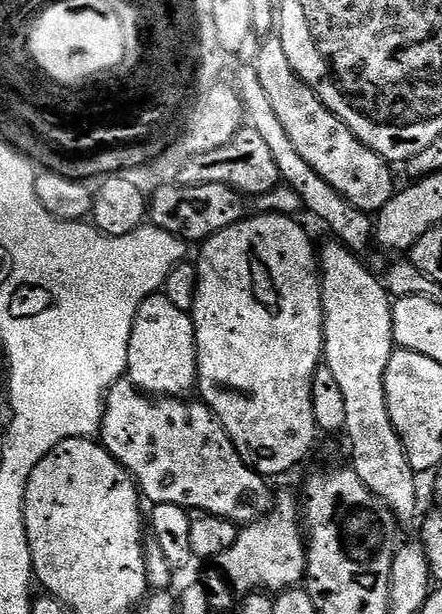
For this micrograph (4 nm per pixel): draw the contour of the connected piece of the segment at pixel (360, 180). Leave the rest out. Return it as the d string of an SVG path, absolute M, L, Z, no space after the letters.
M274 35L261 42L258 61L253 62L260 84L268 95L280 124L288 139L296 147L296 152L308 162L308 167L348 199L357 209L365 213L377 214L379 209L392 199L396 192L391 162L385 161L376 151L372 151L333 113L296 75L288 55L284 51L281 36Z

